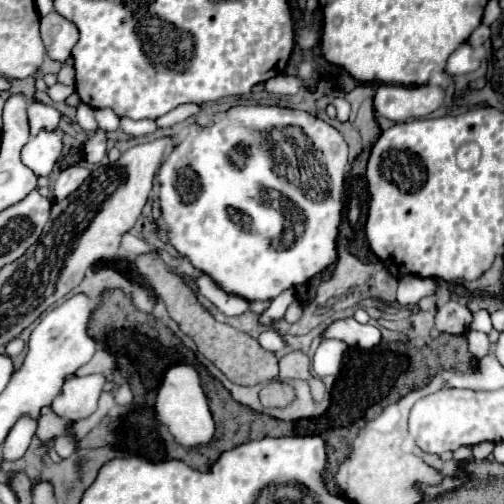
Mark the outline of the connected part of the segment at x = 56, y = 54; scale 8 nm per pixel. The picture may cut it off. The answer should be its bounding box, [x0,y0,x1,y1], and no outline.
[41,12,79,62]

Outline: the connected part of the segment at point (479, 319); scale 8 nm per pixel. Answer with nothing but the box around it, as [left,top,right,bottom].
[469,310,493,334]

